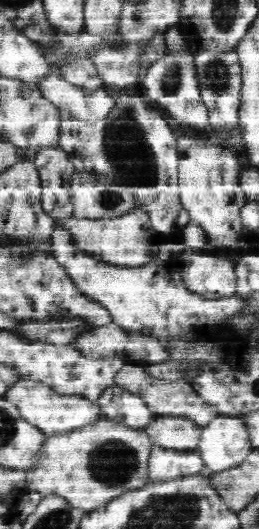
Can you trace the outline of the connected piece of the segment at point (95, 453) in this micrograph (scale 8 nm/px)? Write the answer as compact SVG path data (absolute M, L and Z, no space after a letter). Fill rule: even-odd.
M99 419L99 422L77 428L71 432L46 434L43 444L35 454L35 464L25 468L24 488L29 491L40 492L43 496L59 495L65 497L73 506L87 511L94 511L107 506L113 498L141 488L149 483L147 458L151 452L151 437L141 430L127 428L125 424L113 420Z

